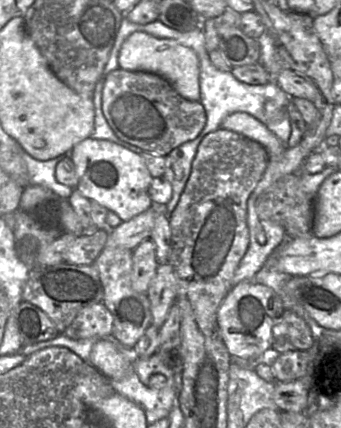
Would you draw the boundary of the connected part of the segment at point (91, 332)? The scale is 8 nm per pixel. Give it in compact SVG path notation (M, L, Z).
M101 302L82 309L61 334L74 340L80 340L108 336L112 333L113 316L106 305Z

